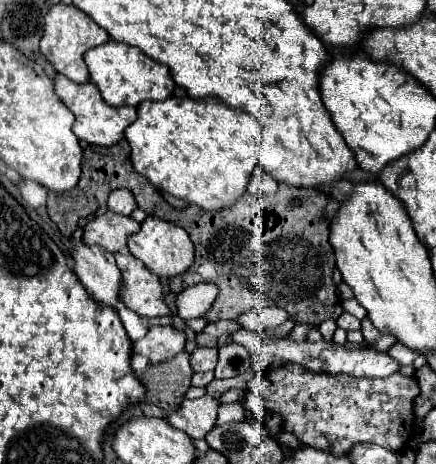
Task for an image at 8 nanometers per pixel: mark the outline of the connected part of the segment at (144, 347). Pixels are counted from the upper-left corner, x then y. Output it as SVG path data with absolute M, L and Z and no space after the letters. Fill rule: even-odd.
M153 326L149 328L147 336L133 342L133 352L147 356L153 364L165 362L167 358L177 356L185 350L187 336L185 332L173 326Z

